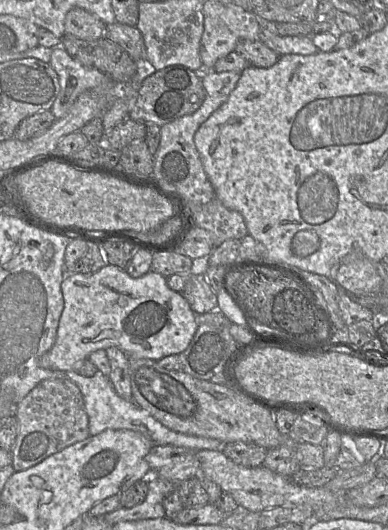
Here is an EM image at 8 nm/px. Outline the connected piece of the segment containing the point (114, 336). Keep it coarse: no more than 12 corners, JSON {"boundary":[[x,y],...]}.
{"boundary":[[149,271],[66,273],[46,369],[182,353],[187,300]]}

